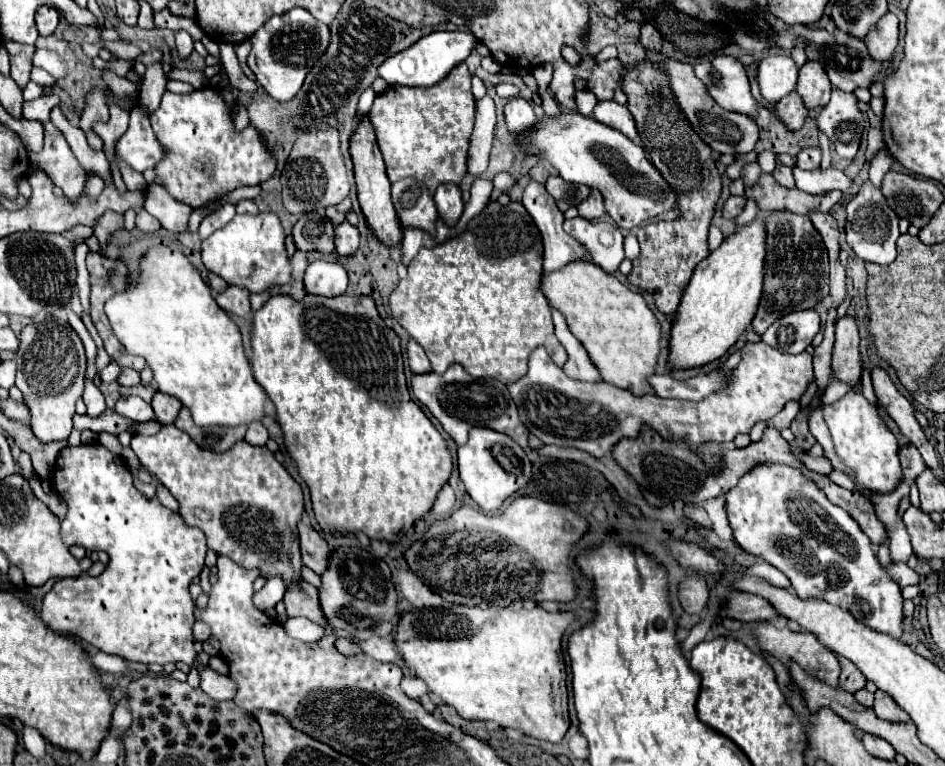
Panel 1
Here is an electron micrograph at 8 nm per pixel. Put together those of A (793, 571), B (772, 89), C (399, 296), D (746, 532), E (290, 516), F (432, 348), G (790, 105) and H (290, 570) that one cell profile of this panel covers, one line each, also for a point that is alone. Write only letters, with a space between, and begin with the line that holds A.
A D
B
C F
E H
G

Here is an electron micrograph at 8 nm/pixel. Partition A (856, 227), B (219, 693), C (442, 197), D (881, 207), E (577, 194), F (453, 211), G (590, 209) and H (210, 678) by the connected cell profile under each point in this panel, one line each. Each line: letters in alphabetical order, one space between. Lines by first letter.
A D
B H
C F
E
G

